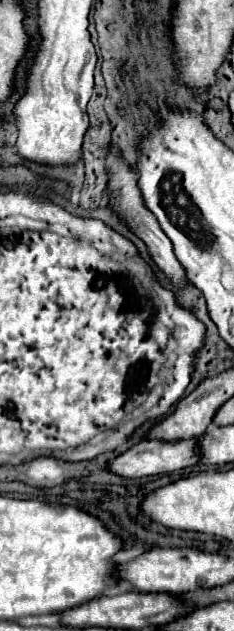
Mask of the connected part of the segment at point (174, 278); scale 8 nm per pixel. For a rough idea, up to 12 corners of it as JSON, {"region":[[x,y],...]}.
{"region":[[118,158],[108,166],[114,208],[170,284],[186,288],[170,238],[142,202],[138,174]]}

